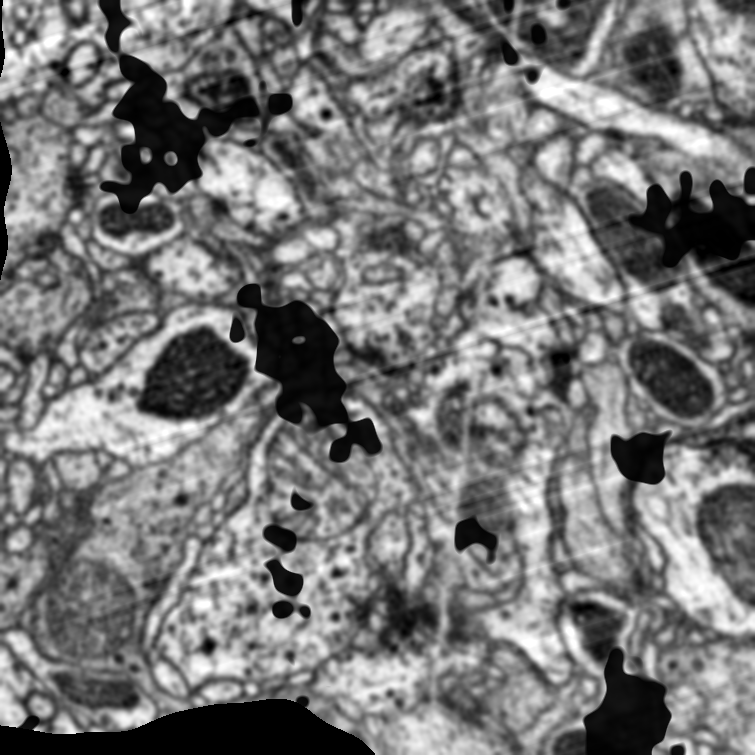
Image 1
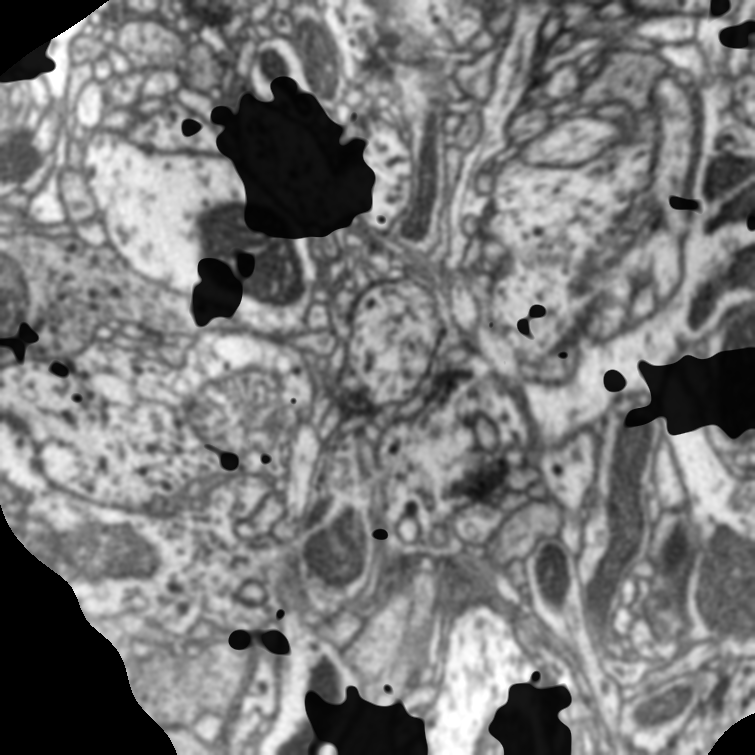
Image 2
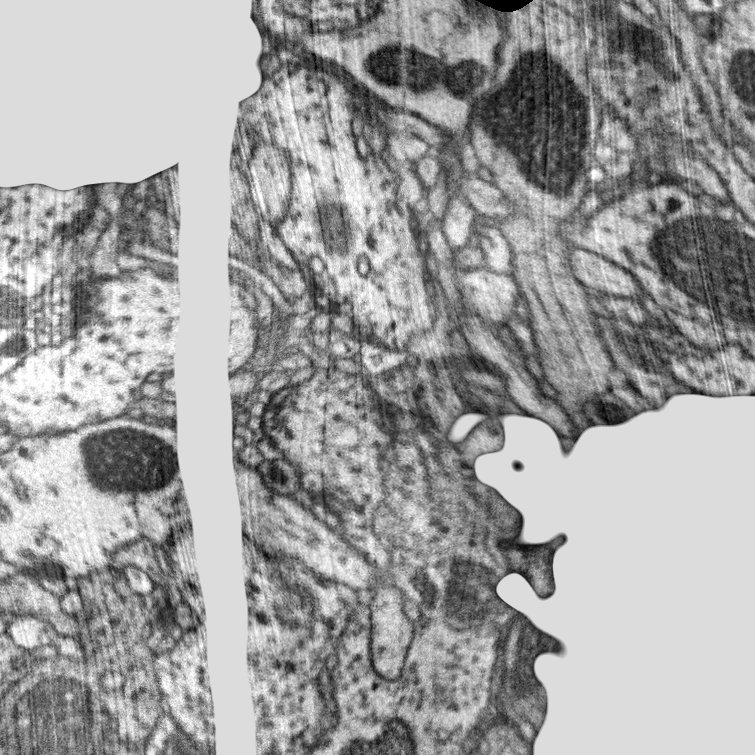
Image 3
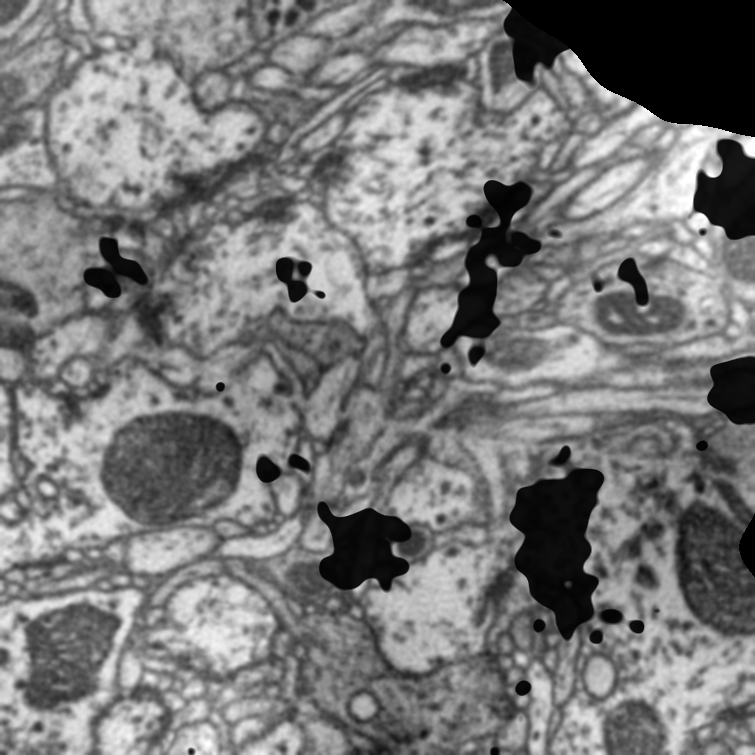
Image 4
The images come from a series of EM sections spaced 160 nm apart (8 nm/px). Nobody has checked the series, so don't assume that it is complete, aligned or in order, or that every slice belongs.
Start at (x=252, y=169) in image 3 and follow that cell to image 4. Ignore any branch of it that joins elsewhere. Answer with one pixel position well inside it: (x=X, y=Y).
(x=157, y=553)

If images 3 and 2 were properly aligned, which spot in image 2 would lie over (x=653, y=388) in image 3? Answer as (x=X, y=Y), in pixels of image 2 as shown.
(x=596, y=575)

